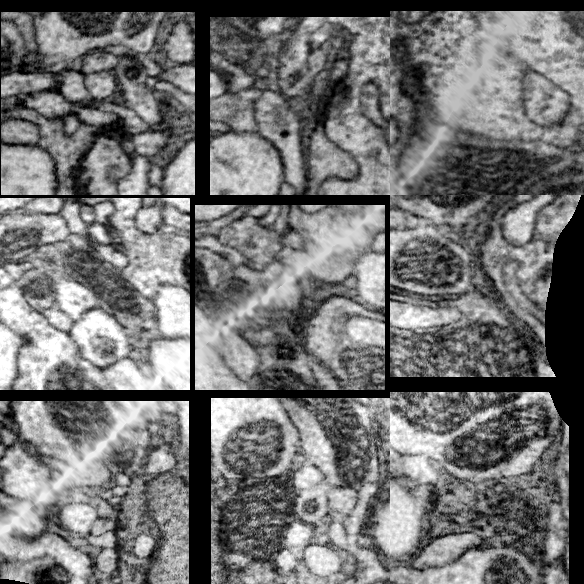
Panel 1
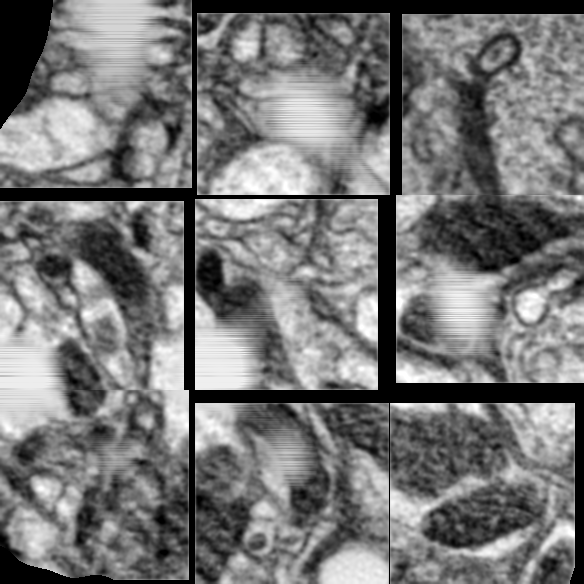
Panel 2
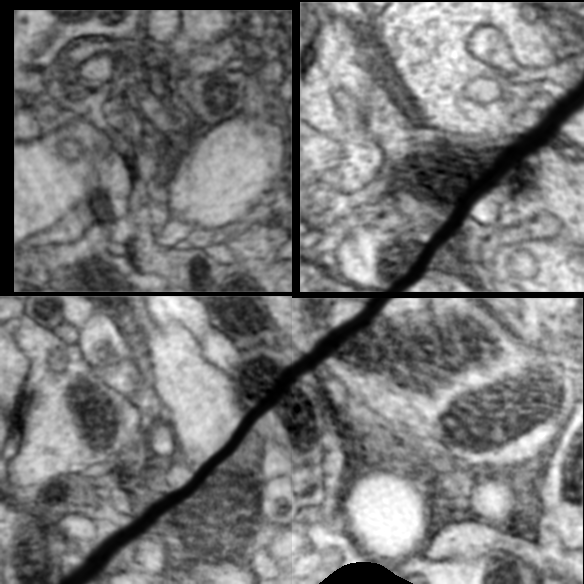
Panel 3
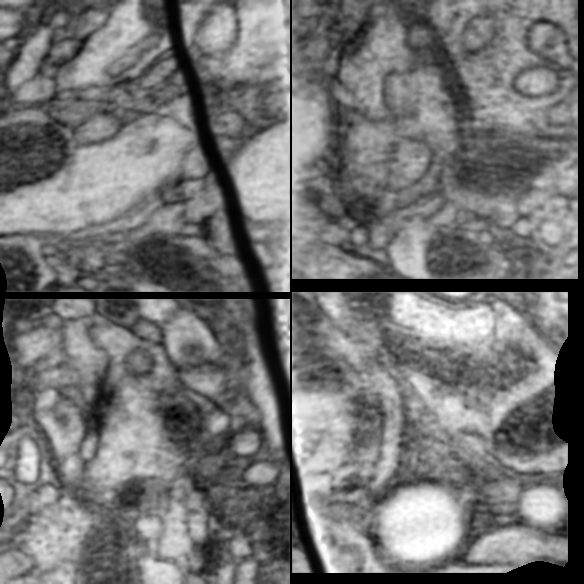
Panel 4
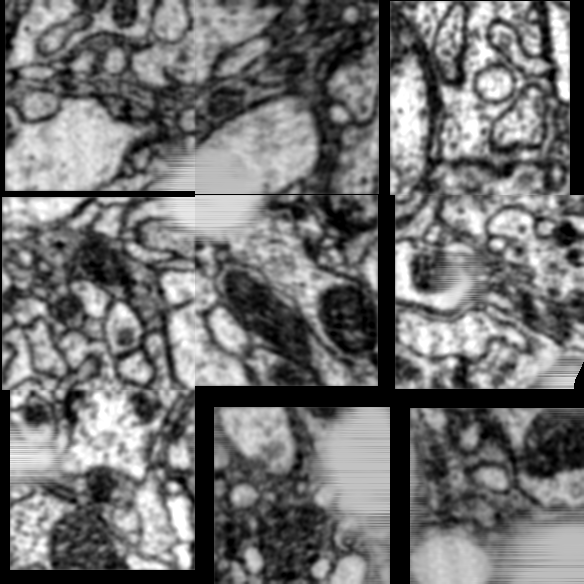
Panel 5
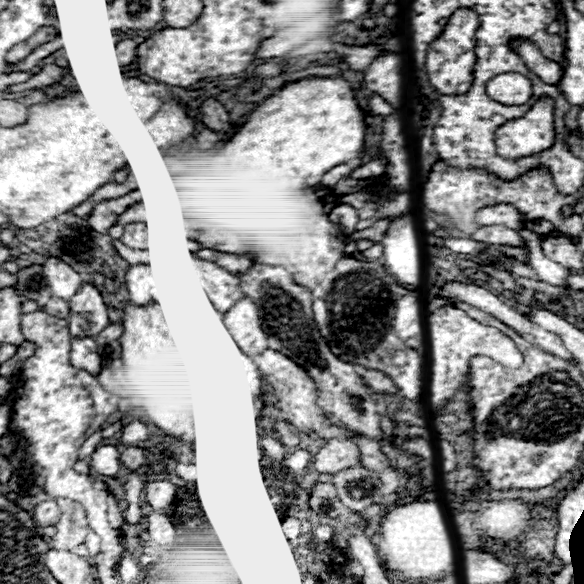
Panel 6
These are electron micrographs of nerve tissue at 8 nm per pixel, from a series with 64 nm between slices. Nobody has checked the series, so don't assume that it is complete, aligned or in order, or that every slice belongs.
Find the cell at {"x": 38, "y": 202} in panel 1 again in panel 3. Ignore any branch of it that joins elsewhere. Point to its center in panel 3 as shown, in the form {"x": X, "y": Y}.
{"x": 69, "y": 231}

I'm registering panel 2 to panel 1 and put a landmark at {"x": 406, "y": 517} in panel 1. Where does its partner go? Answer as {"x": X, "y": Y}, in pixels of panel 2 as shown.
{"x": 380, "y": 579}

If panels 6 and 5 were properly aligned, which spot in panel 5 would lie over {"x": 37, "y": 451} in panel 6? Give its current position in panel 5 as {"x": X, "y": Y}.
{"x": 107, "y": 454}

